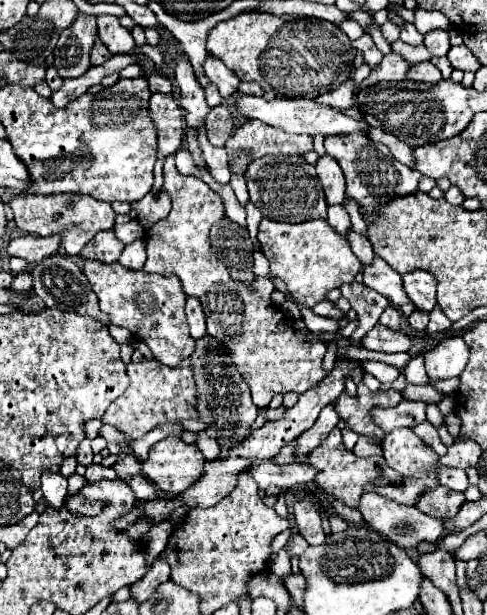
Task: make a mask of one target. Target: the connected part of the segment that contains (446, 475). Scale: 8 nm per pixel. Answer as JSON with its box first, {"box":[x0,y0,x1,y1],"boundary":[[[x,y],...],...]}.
{"box":[439,469,469,493],"boundary":[[[441,469],[439,471],[439,481],[441,481],[441,485],[445,485],[453,491],[461,491],[461,493],[465,493],[467,487],[469,487],[465,469]]]}

